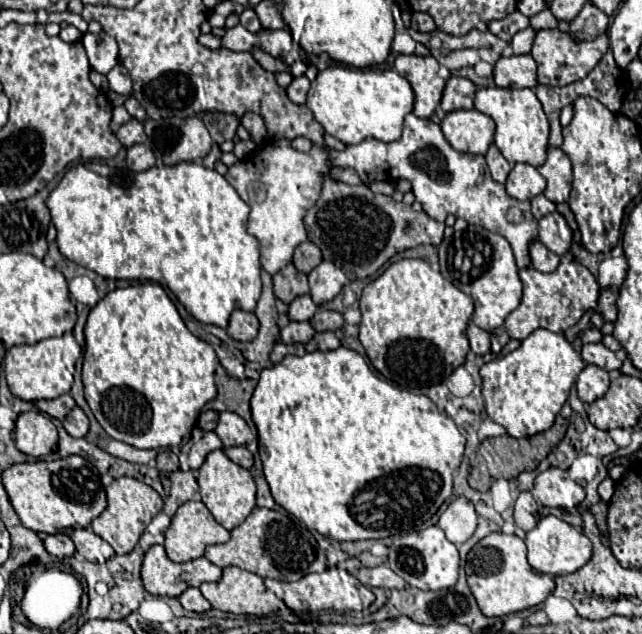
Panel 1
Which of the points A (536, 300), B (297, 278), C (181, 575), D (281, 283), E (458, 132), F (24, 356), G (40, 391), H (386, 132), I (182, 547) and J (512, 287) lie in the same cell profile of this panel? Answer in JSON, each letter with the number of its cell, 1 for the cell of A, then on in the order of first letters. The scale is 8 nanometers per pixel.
{"A":1,"B":2,"C":3,"D":2,"E":4,"F":5,"G":5,"H":6,"I":7,"J":8}

